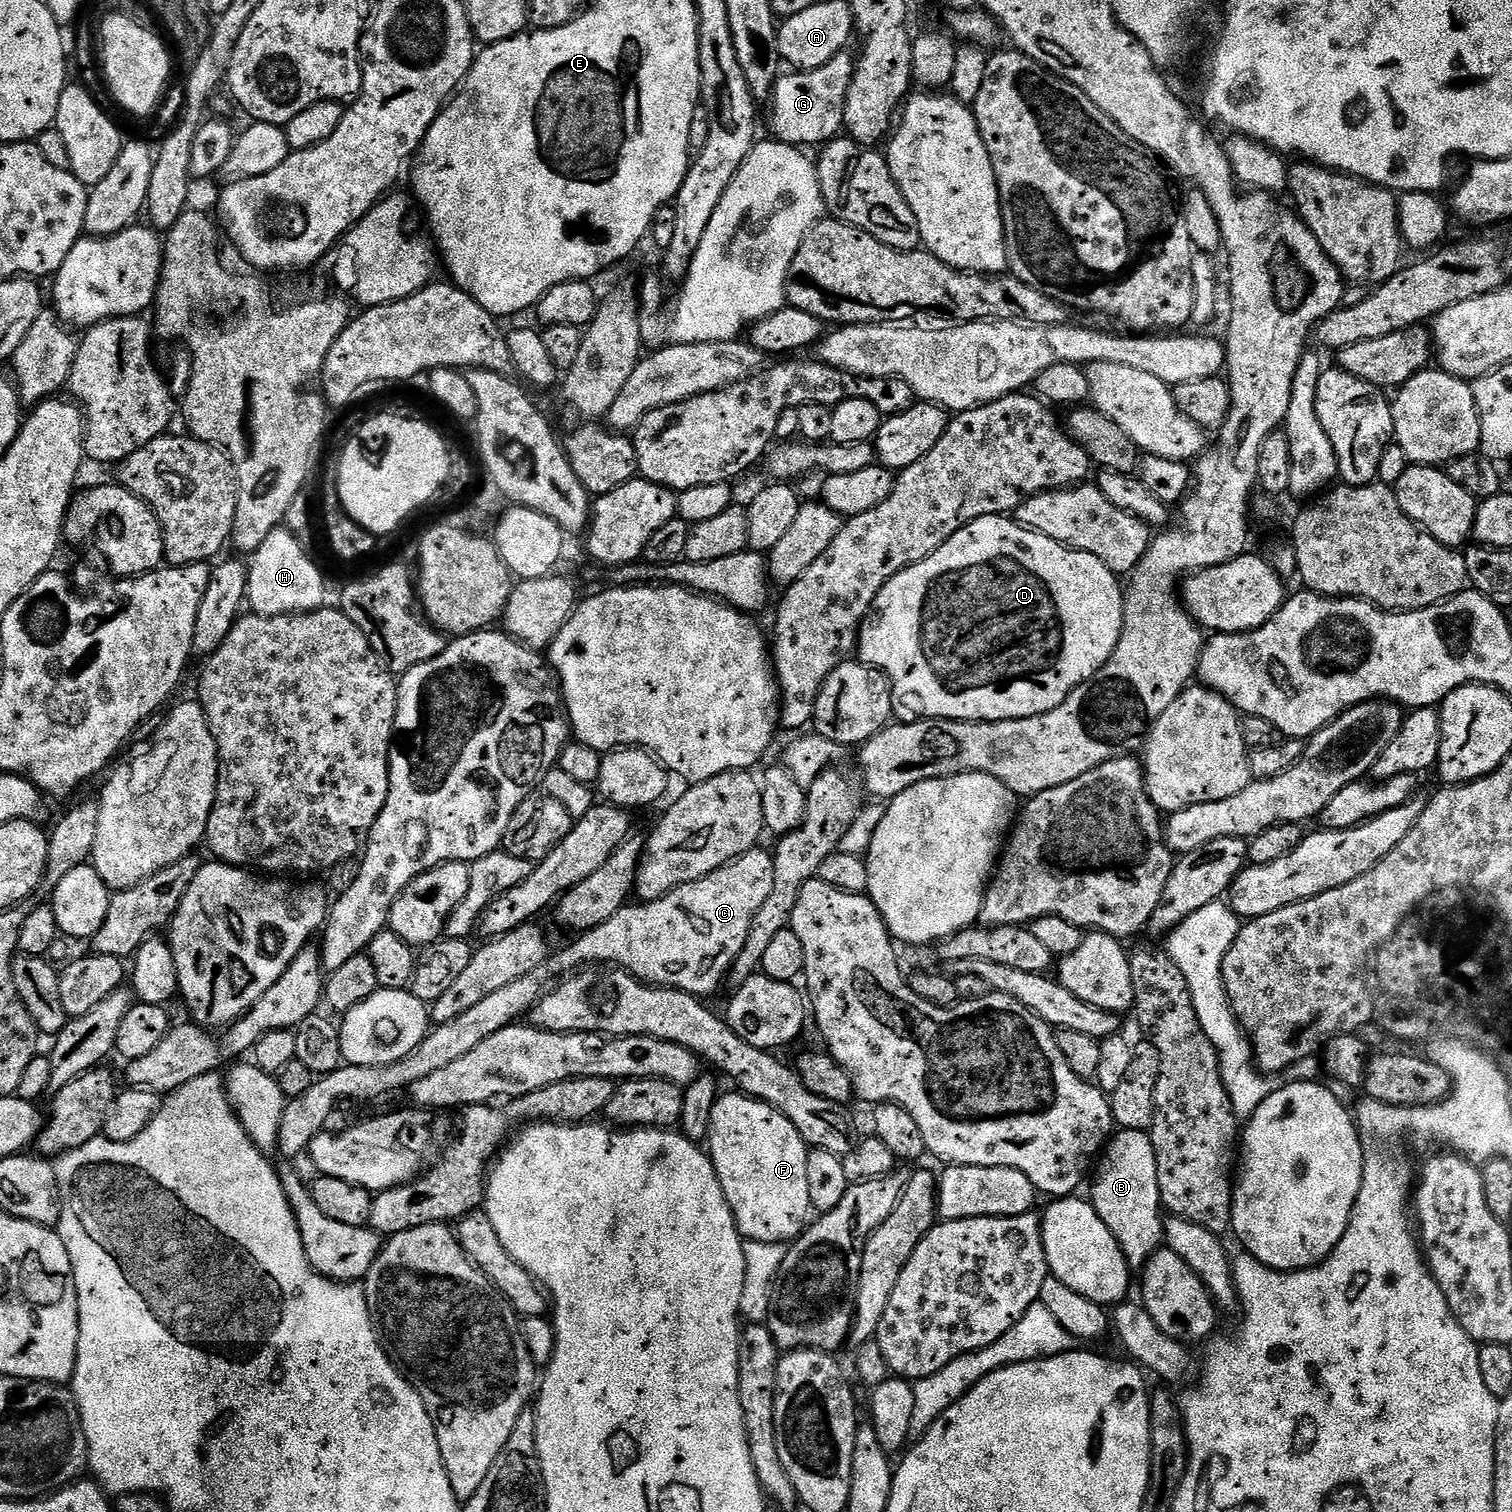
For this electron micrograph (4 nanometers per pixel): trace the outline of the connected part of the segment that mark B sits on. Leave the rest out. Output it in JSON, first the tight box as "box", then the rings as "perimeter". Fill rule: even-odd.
{"box":[1090,1130,1165,1269],"perimeter":[[[1138,1130],[1117,1131],[1104,1145],[1094,1168],[1094,1176],[1095,1172],[1090,1203],[1098,1218],[1106,1222],[1106,1230],[1110,1230],[1118,1246],[1122,1246],[1122,1254],[1129,1268],[1143,1269],[1144,1263],[1161,1247],[1164,1238],[1165,1217],[1160,1216],[1158,1162],[1154,1158],[1151,1135]]]}

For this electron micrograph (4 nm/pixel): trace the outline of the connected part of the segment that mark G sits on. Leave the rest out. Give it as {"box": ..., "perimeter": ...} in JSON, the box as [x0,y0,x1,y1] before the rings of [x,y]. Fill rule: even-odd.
{"box":[768,50,856,146],"perimeter":[[[845,50],[840,52],[826,66],[818,66],[807,70],[792,70],[787,74],[781,75],[777,79],[774,90],[770,97],[768,108],[768,124],[772,127],[771,135],[779,140],[781,144],[795,144],[805,146],[804,144],[816,144],[823,146],[830,140],[837,139],[841,135],[844,126],[844,103],[846,94],[850,90],[852,75],[856,69],[856,61],[853,53]]]}

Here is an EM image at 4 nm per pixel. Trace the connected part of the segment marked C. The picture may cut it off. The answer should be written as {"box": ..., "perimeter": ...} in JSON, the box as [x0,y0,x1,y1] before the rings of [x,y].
{"box":[546,846,774,998],"perimeter":[[[760,846],[751,848],[749,852],[743,852],[737,860],[731,860],[709,876],[678,886],[662,898],[629,903],[618,910],[614,918],[606,918],[602,926],[579,933],[569,948],[562,949],[557,956],[555,953],[547,961],[546,969],[548,968],[550,975],[559,977],[585,966],[615,966],[637,976],[646,984],[677,988],[691,996],[708,998],[711,992],[719,990],[720,983],[725,983],[732,963],[738,958],[742,946],[746,946],[746,934],[750,934],[750,922],[754,922],[754,914],[758,914],[762,902],[766,902],[770,889],[774,887],[772,852],[763,852],[762,849]]]}

